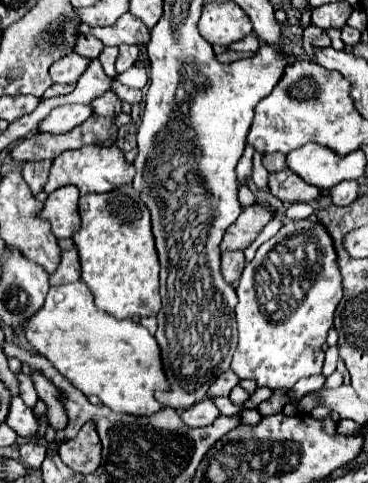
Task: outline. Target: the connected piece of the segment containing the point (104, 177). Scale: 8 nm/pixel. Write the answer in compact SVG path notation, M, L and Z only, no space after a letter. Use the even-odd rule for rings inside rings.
M87 145L81 149L65 151L53 159L53 165L49 169L49 179L43 187L45 193L51 193L53 189L59 189L61 185L77 185L81 189L81 195L87 193L107 193L123 183L131 183L135 175L135 167L123 159L123 151L119 147L97 147Z

